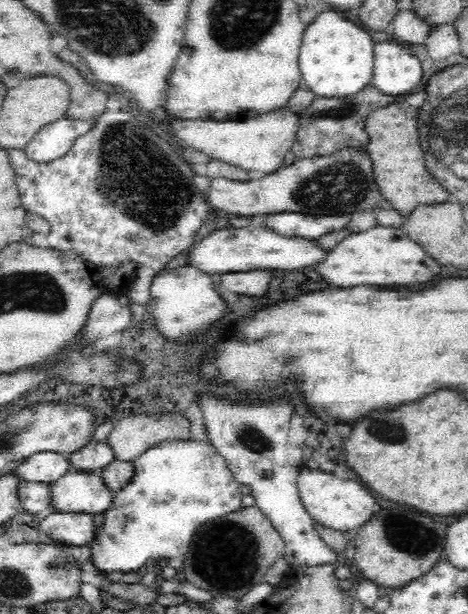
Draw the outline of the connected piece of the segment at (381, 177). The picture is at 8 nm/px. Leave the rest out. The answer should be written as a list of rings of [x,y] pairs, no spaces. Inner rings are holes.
[[[389,104],[379,108],[364,120],[364,131],[368,134],[367,154],[372,162],[375,182],[384,200],[389,200],[392,208],[404,218],[421,204],[443,204],[452,199],[447,189],[426,168],[426,159],[419,146],[418,109],[411,105]]]

